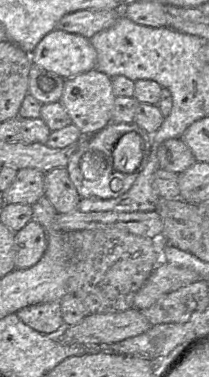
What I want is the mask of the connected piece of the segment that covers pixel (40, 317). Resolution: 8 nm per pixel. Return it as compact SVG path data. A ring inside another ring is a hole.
M60 302L30 305L16 314L23 323L44 335L56 335L65 327Z

